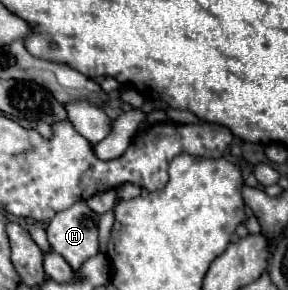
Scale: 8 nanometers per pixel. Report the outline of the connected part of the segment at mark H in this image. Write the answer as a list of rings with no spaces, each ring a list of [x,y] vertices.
[[[77,201],[69,209],[59,211],[47,225],[51,249],[73,269],[79,269],[85,259],[99,253],[97,219],[85,201]]]

